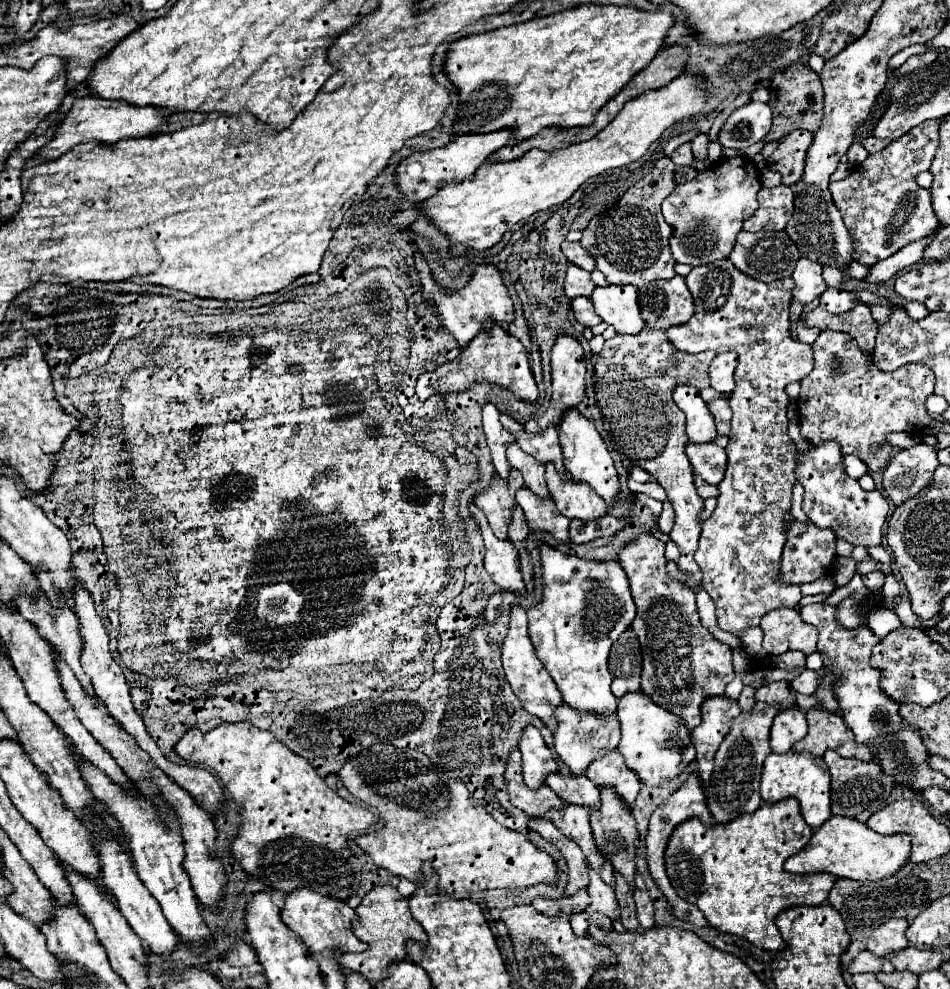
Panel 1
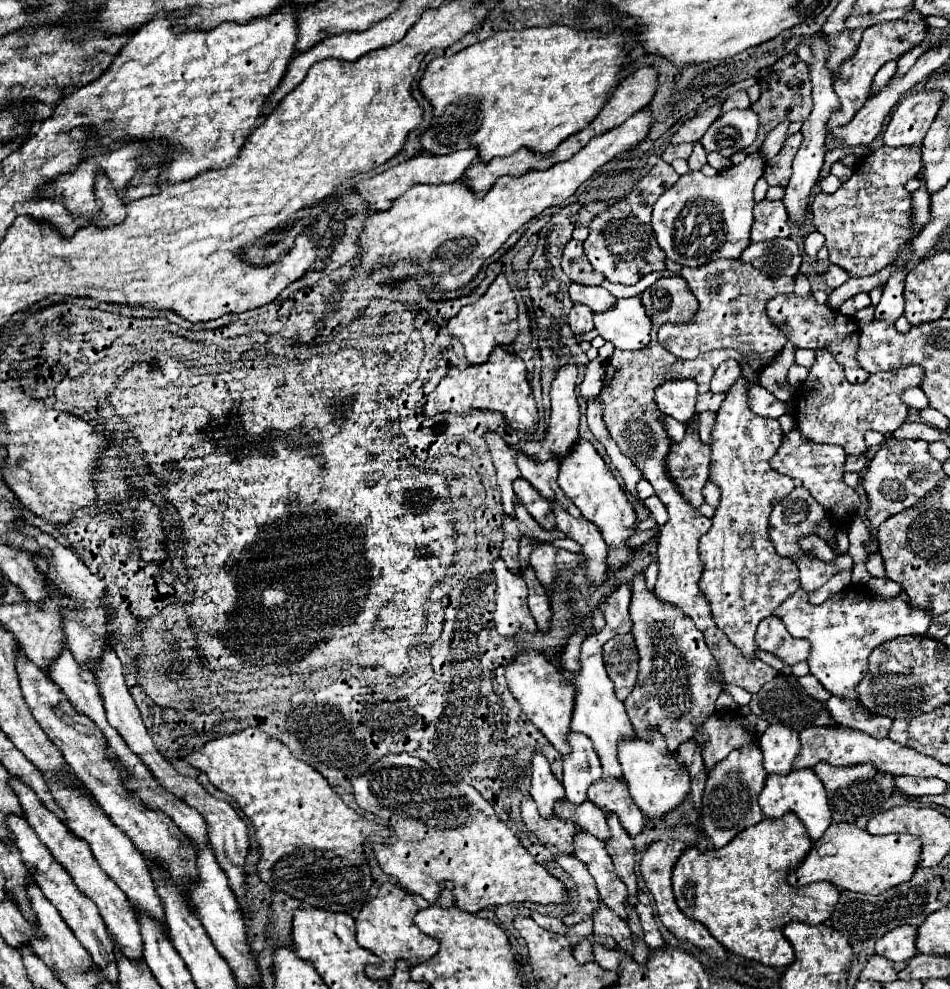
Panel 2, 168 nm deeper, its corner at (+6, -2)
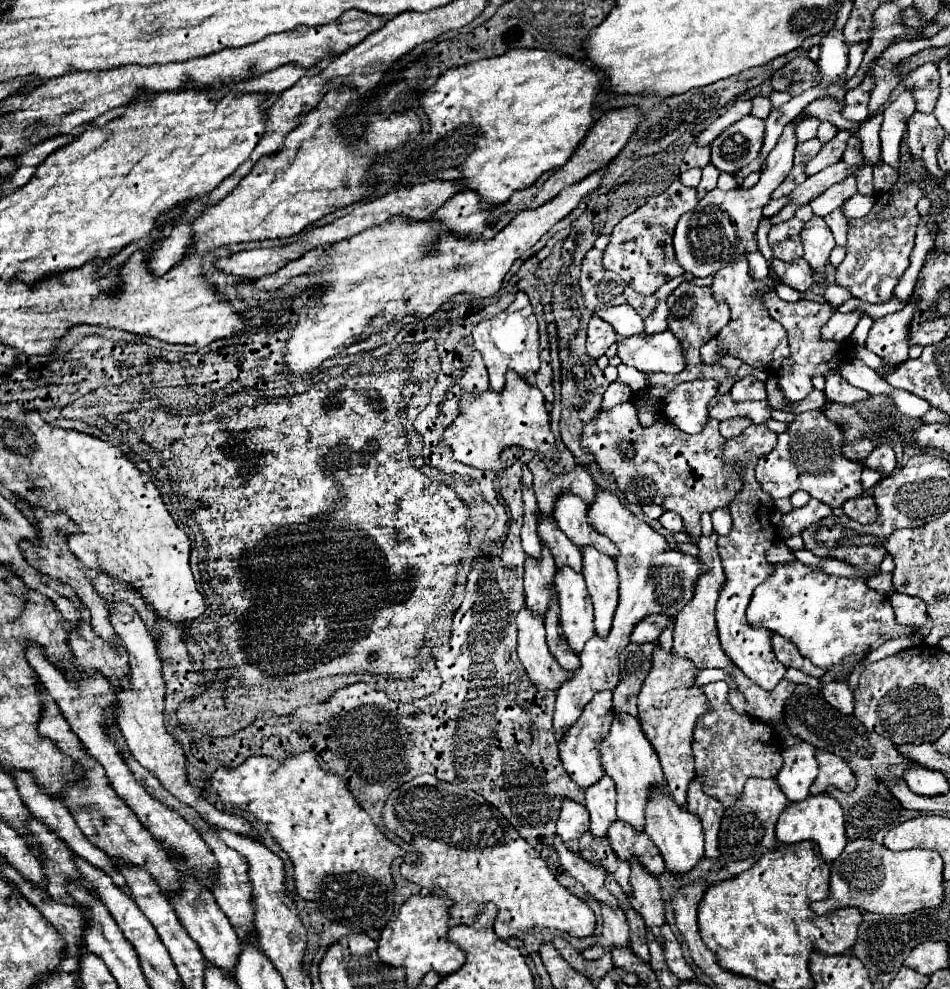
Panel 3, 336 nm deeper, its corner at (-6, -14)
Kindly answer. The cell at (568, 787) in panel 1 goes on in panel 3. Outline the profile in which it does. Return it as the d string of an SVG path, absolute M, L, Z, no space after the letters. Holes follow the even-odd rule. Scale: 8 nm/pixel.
M584 832L578 840L580 844L580 854L590 860L596 862L600 866L604 866L608 872L614 874L616 882L622 886L622 890L628 894L630 884L628 884L628 876L630 876L630 862L628 860L620 860L616 856L616 852L612 850L608 838L592 838L590 832Z

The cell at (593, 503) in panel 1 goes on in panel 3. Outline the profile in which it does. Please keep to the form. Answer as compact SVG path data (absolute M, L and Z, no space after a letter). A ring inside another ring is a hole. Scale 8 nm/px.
M592 546L582 548L582 574L594 602L596 634L606 636L618 606L618 574L614 560Z

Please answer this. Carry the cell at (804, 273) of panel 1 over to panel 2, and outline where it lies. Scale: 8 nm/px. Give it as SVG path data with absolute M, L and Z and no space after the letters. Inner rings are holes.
M812 232L806 236L806 254L808 256L816 256L816 252L824 246L824 236L820 232Z

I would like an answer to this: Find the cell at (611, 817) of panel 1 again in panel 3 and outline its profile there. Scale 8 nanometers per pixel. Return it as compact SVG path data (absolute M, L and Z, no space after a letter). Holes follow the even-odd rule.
M636 856L630 858L630 864L632 864L630 874L632 894L628 896L628 902L644 918L646 926L662 944L664 938L660 934L660 926L664 924L664 902L660 896L660 884L656 876L652 876L640 862L636 862Z

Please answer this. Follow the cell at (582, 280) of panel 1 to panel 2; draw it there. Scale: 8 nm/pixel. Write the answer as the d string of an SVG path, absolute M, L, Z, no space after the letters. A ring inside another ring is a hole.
M570 284L570 298L572 298L572 302L586 304L594 312L606 312L606 310L614 308L614 304L616 304L616 298L602 286L576 286L576 284Z

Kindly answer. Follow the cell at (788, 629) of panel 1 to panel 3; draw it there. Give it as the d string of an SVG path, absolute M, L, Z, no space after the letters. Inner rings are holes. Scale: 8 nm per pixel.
M772 634L772 650L774 650L774 654L776 654L776 660L782 662L784 666L798 668L798 670L802 670L802 672L808 674L808 676L816 676L816 678L824 676L824 670L818 668L818 666L814 666L812 662L808 662L808 658L804 658L804 656L796 650L794 642L788 642L788 638L784 638L784 636L780 636L780 634Z

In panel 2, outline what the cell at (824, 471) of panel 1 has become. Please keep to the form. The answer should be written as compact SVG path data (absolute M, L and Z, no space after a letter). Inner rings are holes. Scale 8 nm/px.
M794 426L788 434L782 436L782 444L776 452L776 456L770 460L772 470L786 474L790 478L800 478L802 486L810 490L810 494L826 508L828 518L840 528L848 528L848 524L852 522L854 516L858 516L858 506L860 506L860 498L856 494L856 490L848 488L842 480L844 476L844 462L846 462L846 452L840 446L832 446L832 444L816 444L808 438L804 438L798 430L798 426Z

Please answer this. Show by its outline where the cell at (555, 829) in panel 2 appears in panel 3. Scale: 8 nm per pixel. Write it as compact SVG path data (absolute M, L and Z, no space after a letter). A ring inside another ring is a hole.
M554 836L554 848L558 852L558 860L564 866L564 870L568 870L596 900L610 904L612 908L618 908L616 898L606 890L604 886L604 868L596 866L594 862L584 860L580 854L570 852L564 842L560 840L560 836Z

